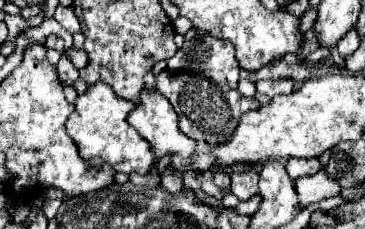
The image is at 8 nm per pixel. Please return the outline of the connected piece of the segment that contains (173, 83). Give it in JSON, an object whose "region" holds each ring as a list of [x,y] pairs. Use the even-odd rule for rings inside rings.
{"region":[[[181,68],[175,74],[169,74],[165,70],[155,80],[157,80],[157,90],[171,102],[173,110],[179,114],[179,130],[183,130],[183,134],[187,134],[189,138],[195,138],[197,142],[197,148],[191,156],[191,164],[185,167],[186,170],[192,168],[199,172],[207,172],[215,162],[211,148],[231,138],[231,134],[237,128],[239,116],[243,112],[259,108],[259,102],[255,98],[245,98],[237,90],[227,88],[227,78],[223,78],[223,74],[215,70],[207,70],[207,76],[199,74],[199,68],[195,70]]]}

